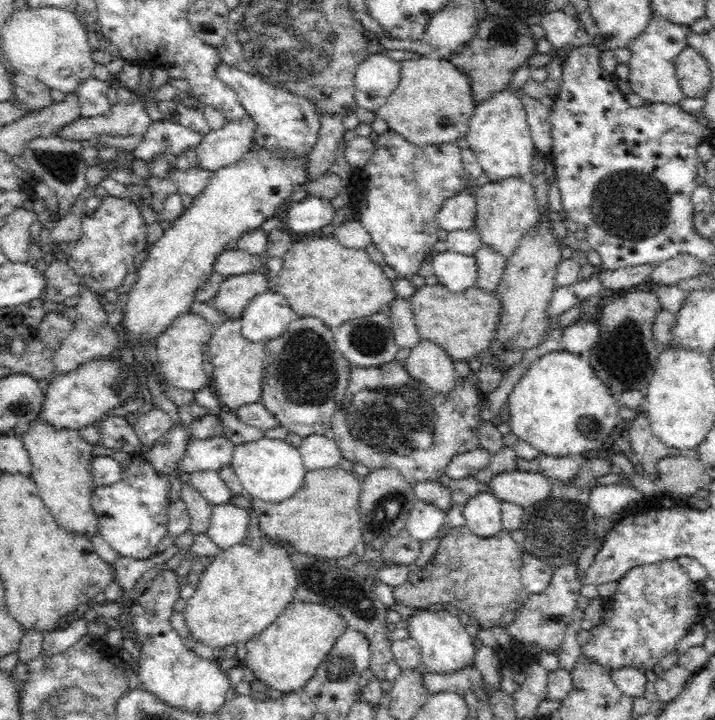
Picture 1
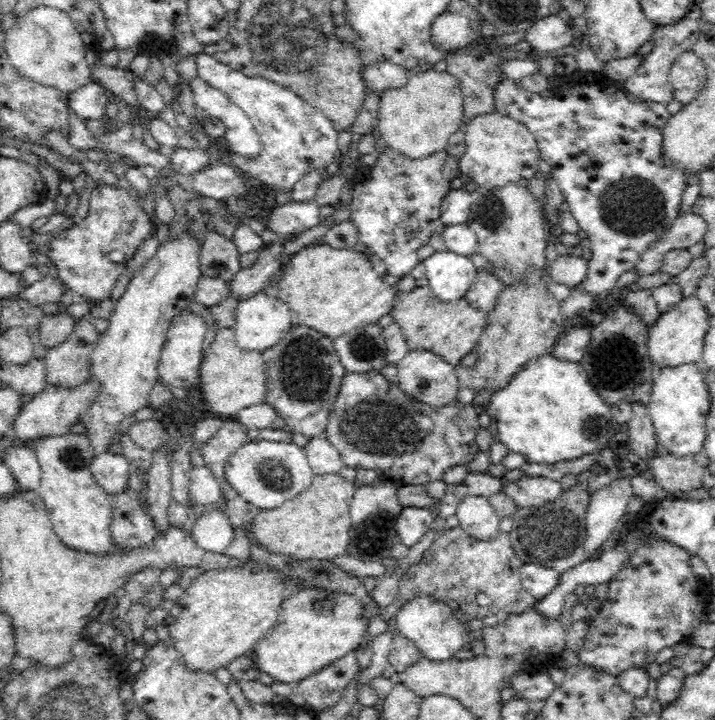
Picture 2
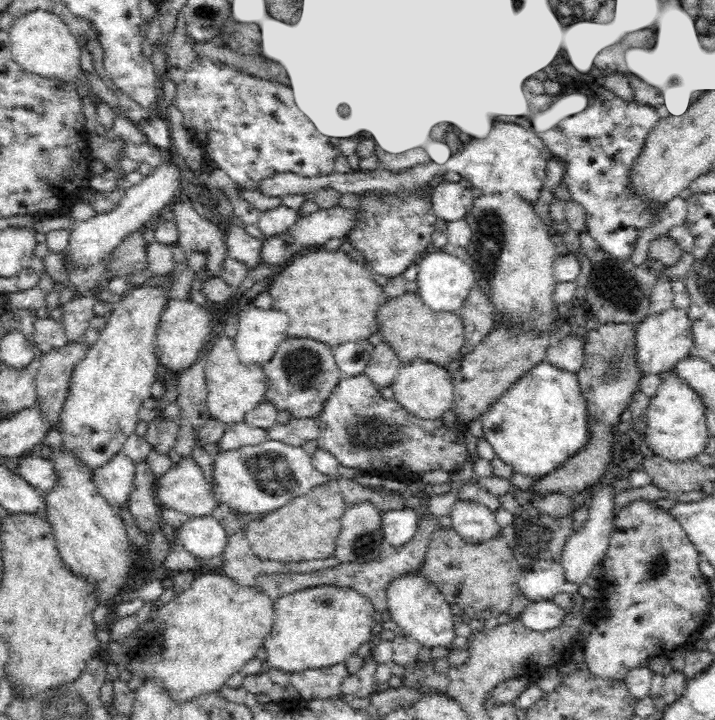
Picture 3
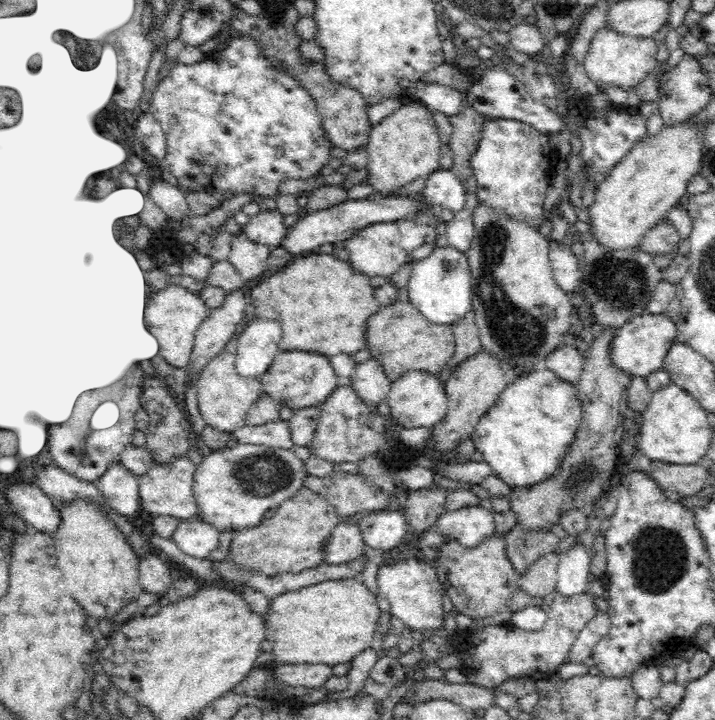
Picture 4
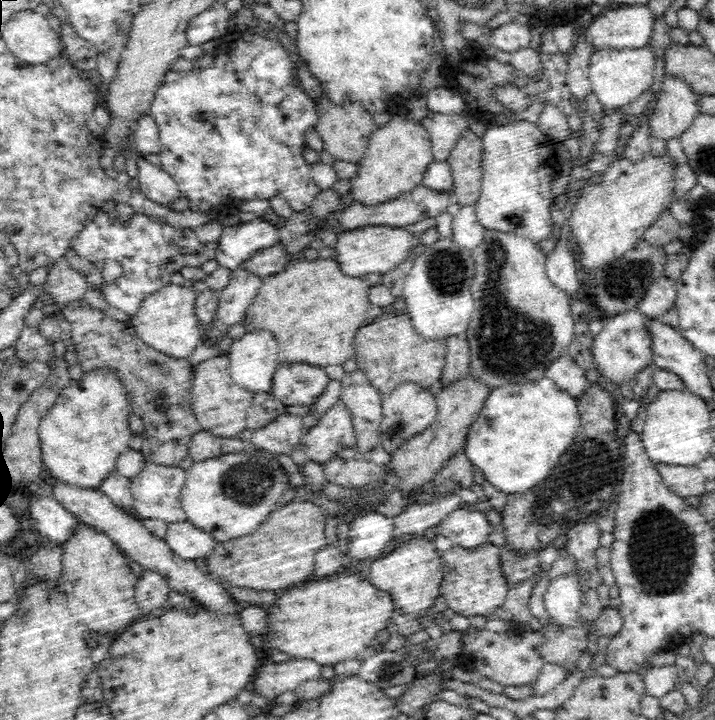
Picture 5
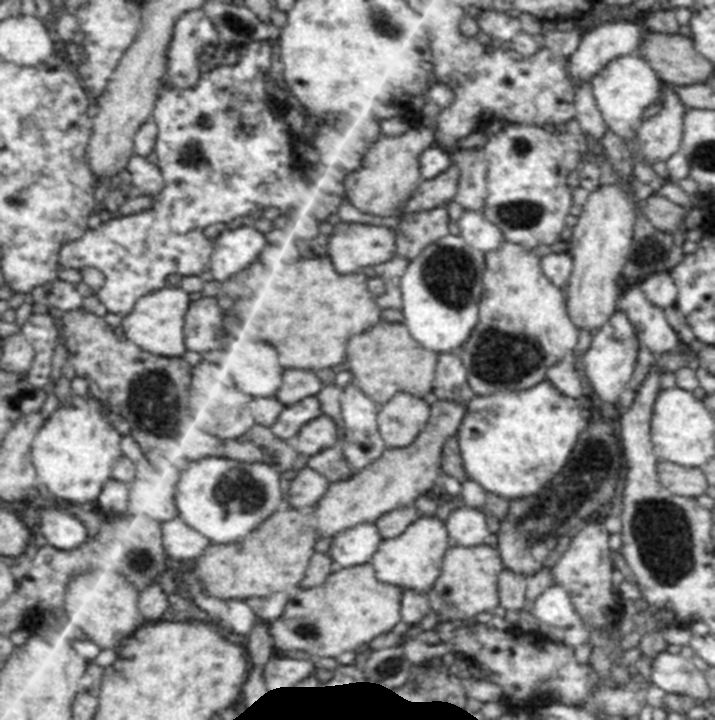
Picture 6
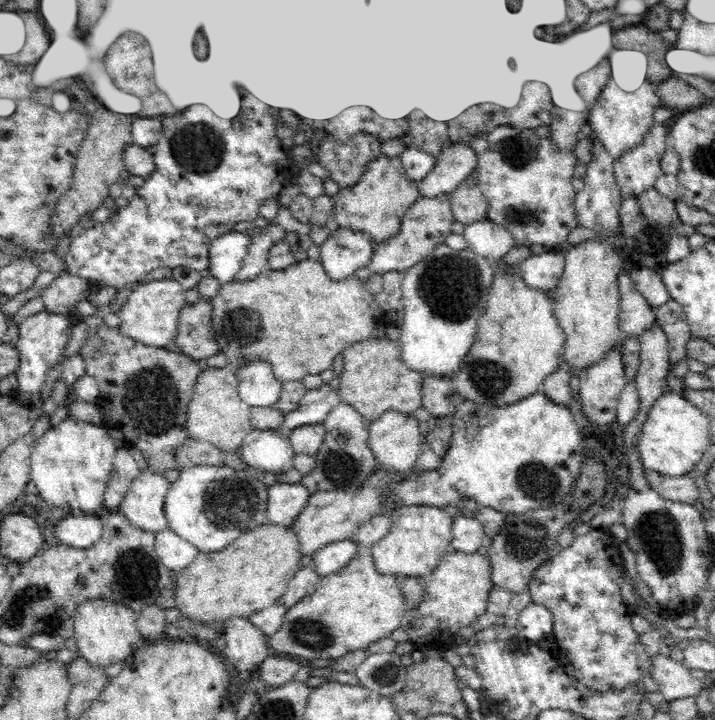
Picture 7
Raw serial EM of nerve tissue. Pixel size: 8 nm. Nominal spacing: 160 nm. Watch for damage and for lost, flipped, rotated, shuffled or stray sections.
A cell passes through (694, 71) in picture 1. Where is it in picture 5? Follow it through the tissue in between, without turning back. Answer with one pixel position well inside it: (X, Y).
(678, 106)

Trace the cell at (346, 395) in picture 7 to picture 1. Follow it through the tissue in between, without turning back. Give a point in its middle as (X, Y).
(463, 324)

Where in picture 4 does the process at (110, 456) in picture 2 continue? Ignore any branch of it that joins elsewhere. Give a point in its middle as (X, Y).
(120, 489)

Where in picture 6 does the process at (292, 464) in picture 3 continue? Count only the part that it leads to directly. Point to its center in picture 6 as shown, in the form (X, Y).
(225, 499)

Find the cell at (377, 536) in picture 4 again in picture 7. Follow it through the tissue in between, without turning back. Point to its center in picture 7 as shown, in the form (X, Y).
(337, 556)

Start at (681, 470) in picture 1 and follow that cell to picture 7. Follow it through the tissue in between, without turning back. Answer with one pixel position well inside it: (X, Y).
(684, 489)

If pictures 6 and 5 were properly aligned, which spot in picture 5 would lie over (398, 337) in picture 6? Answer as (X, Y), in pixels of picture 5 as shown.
(396, 341)

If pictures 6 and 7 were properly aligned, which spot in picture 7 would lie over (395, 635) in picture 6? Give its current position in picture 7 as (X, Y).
(393, 639)

